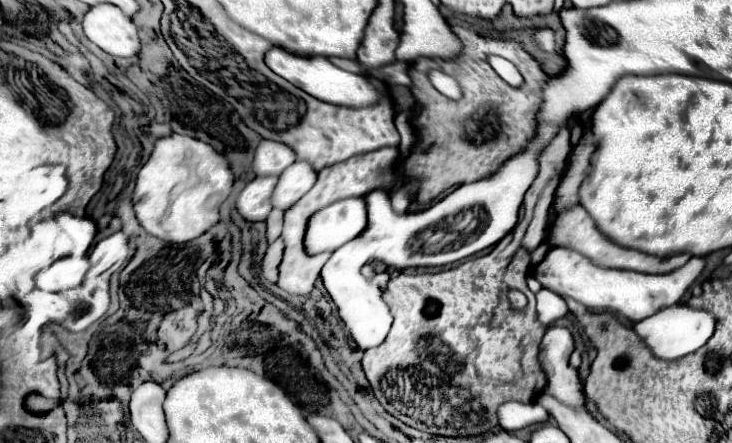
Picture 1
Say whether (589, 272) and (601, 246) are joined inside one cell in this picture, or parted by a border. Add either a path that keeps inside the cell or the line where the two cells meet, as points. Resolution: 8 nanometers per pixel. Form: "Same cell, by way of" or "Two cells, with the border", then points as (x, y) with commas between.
Two cells, with the border (552, 247), (574, 249), (576, 252), (592, 258), (597, 265), (608, 268), (635, 270), (646, 274), (667, 274), (678, 269)

